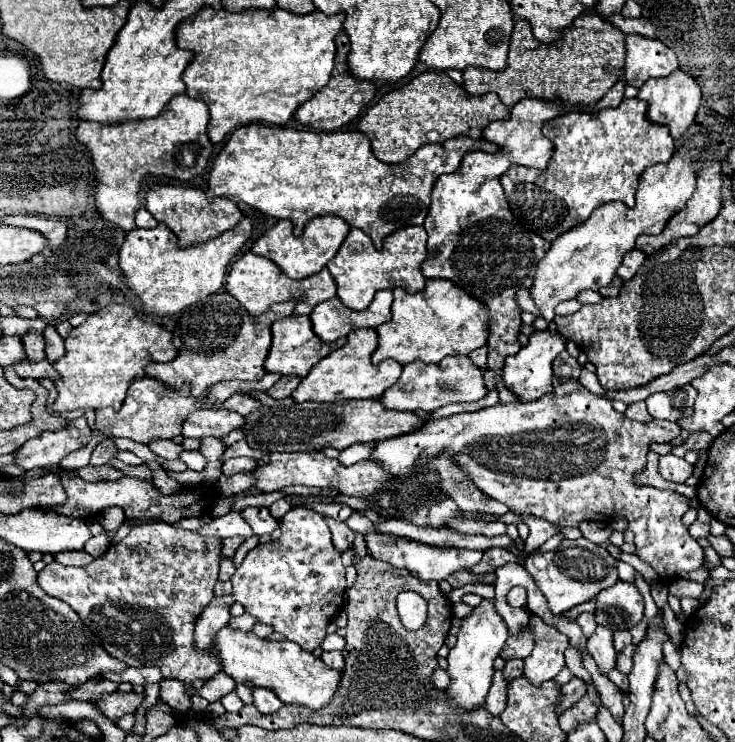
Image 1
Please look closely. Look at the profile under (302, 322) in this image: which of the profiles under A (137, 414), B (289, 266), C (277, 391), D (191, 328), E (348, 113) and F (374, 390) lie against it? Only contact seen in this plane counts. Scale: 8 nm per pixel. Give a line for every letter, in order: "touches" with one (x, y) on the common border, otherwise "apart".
A: touches (273, 372)
B: apart
C: touches (292, 374)
D: touches (271, 338)
E: apart
F: touches (324, 357)

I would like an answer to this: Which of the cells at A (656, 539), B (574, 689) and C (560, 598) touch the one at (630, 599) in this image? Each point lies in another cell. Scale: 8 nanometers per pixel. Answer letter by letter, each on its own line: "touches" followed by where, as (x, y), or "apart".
A: apart
B: apart
C: touches (604, 588)

